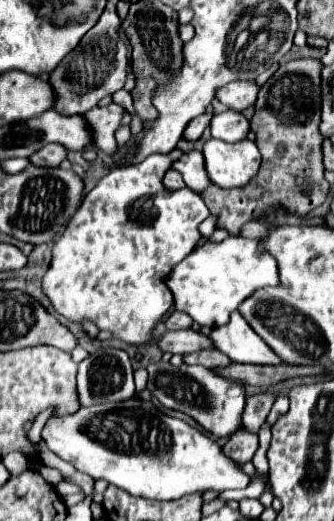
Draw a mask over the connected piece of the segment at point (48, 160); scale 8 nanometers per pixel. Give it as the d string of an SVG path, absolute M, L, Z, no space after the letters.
M49 144L45 148L41 148L37 154L31 156L31 162L35 166L59 166L63 160L67 158L67 148L63 144Z

